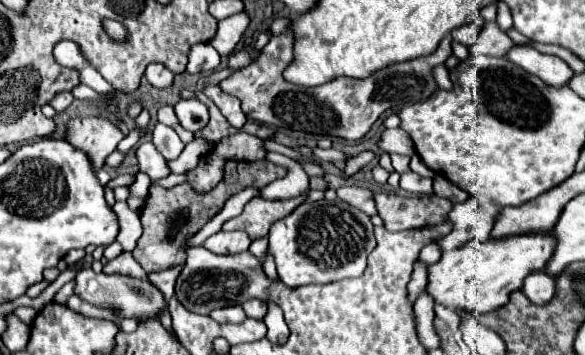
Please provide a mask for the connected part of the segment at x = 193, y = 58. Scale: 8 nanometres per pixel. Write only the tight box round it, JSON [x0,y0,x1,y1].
[188,44,221,73]

